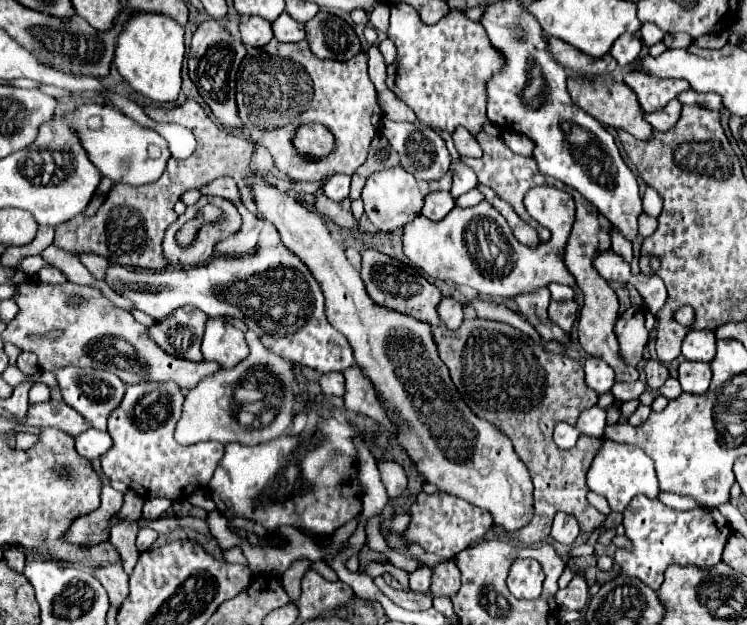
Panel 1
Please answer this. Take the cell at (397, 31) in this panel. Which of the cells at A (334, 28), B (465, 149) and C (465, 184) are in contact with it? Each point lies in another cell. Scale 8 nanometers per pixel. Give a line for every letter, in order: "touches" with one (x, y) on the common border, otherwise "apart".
A: apart
B: touches (465, 129)
C: touches (441, 129)

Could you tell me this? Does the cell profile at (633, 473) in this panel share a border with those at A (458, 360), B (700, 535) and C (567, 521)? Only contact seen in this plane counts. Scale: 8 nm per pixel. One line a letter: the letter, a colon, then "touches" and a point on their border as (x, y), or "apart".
A: touches (590, 465)
B: touches (635, 496)
C: apart

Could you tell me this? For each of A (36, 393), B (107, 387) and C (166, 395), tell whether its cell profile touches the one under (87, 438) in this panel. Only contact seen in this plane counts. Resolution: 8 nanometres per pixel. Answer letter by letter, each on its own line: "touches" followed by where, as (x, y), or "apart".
A: apart
B: touches (98, 429)
C: touches (112, 443)

